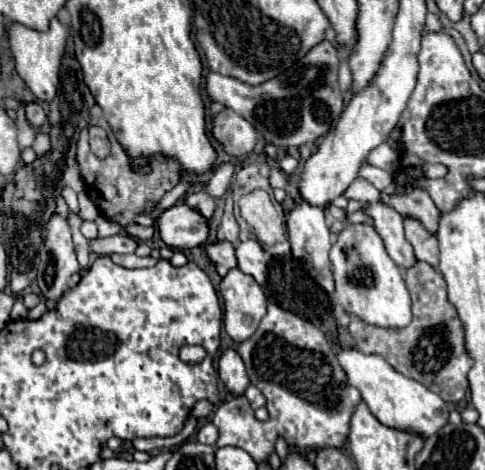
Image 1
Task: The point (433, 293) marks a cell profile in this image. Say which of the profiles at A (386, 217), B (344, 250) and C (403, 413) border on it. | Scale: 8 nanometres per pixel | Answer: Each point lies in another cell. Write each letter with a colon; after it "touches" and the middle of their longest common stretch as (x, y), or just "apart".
A: touches (411, 267)
B: touches (392, 328)
C: touches (404, 374)

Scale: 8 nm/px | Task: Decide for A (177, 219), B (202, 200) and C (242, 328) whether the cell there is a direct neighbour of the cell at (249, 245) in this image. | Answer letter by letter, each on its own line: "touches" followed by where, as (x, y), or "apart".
A: apart
B: apart
C: touches (251, 276)

